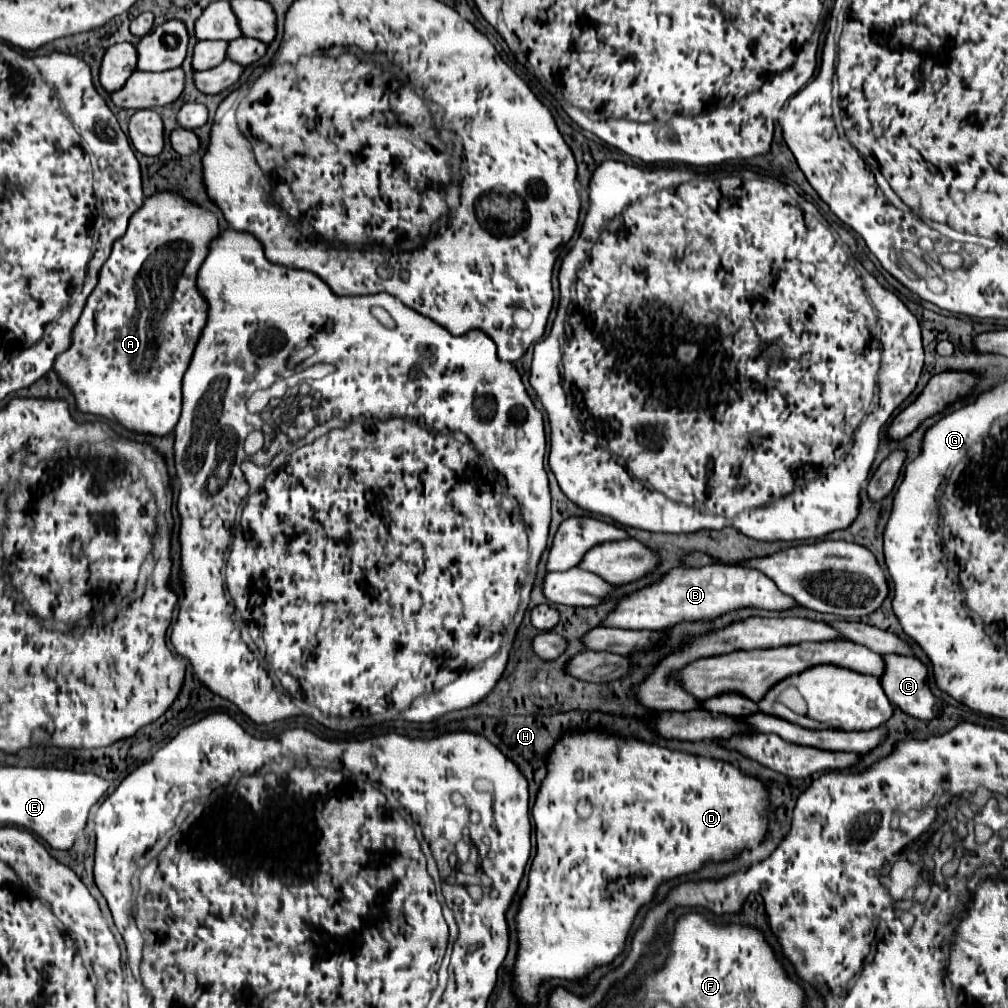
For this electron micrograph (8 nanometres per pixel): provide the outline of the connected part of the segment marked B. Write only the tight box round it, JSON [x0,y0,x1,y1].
[603,564,797,630]

